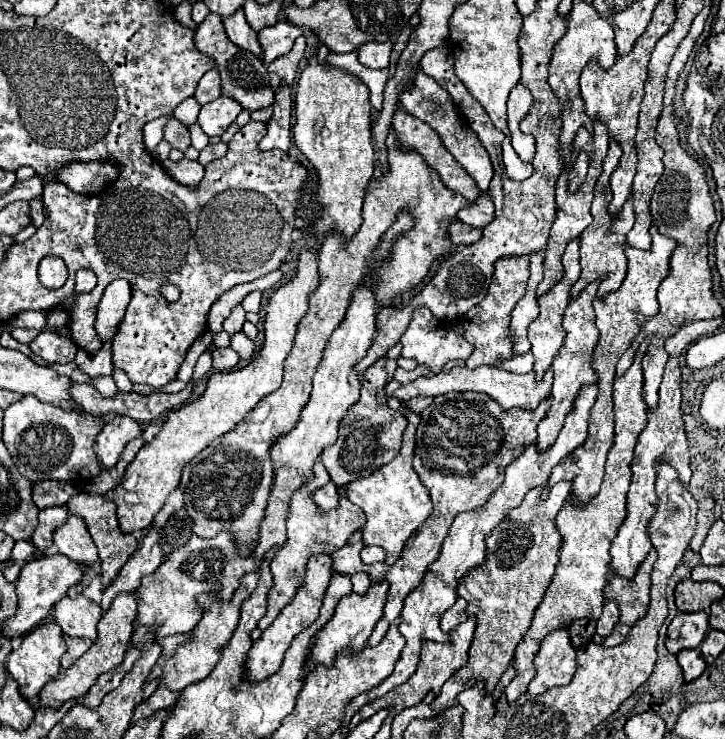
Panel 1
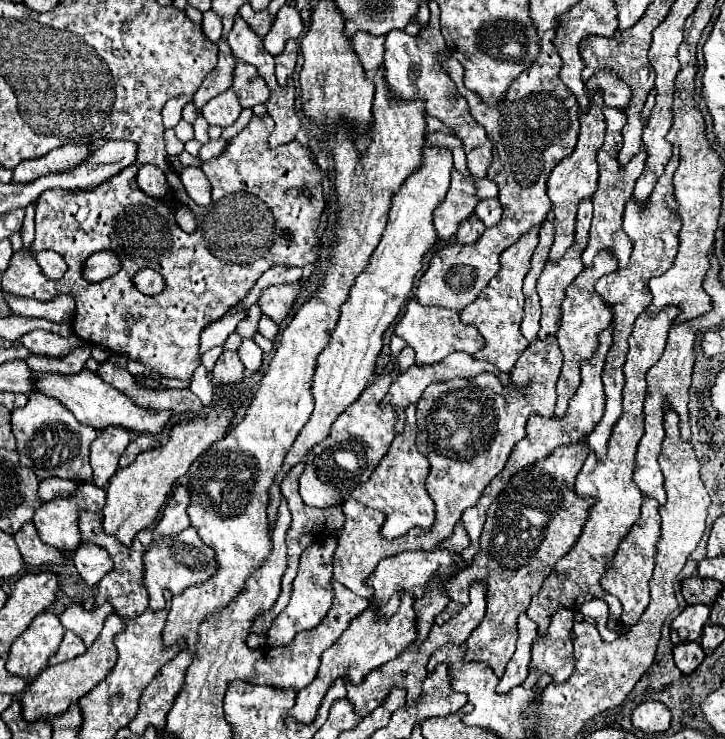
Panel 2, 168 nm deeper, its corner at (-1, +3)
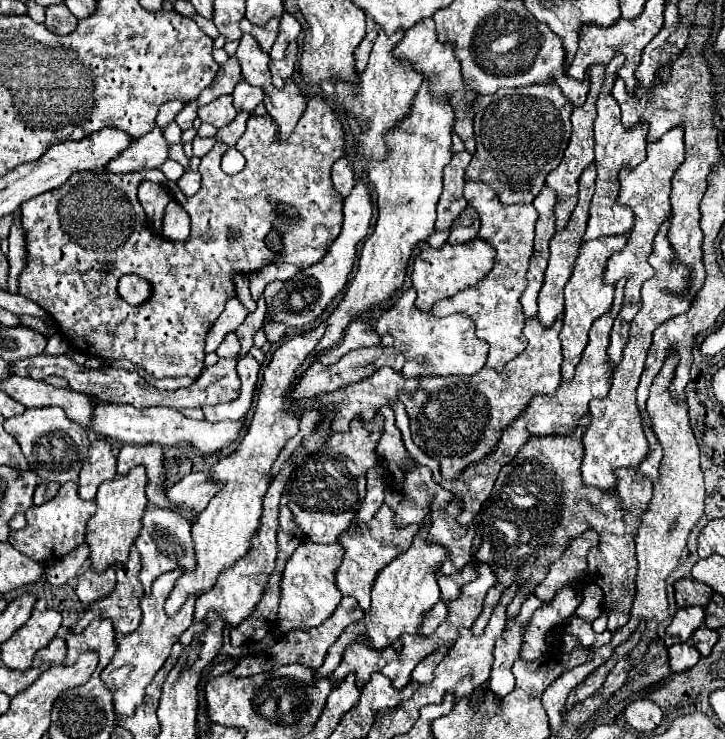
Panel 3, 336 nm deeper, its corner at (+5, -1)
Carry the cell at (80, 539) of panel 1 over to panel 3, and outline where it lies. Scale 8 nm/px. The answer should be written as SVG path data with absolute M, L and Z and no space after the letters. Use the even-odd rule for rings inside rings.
M87 567L81 571L75 593L83 603L93 603L101 597L107 597L115 587L115 569L109 567L107 571L99 573L93 567Z

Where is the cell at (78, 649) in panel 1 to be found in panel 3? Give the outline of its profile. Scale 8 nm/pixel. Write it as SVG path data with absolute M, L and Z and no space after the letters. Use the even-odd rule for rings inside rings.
M57 635L47 647L37 651L37 655L33 659L33 667L39 667L41 663L51 663L51 665L59 663L59 665L63 665L65 655L67 655L67 643L65 643L65 639L61 639Z

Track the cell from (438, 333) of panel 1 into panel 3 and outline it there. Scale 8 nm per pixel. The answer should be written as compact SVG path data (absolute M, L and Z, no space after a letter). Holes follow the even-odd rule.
M407 289L377 321L375 331L379 335L389 333L395 339L395 349L405 355L403 373L405 377L425 375L475 375L483 369L487 359L487 343L475 337L475 323L467 315L435 317L415 307L415 291Z

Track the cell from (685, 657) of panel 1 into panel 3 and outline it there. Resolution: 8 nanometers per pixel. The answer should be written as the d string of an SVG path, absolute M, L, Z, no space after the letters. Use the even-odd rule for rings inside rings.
M677 643L669 647L669 665L675 673L691 669L699 661L699 651L689 643Z

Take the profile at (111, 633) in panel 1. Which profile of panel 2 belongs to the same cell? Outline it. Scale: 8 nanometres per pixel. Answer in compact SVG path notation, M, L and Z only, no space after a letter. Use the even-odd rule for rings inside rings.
M109 615L105 621L105 627L101 631L101 635L95 639L95 643L83 653L79 655L75 661L65 661L61 665L55 667L47 667L45 671L39 673L39 677L35 679L35 683L31 683L23 697L19 699L21 703L21 713L25 721L39 721L39 719L47 719L47 717L55 717L67 711L67 707L71 705L71 701L81 699L85 693L89 693L95 685L101 683L101 679L105 679L107 671L111 671L111 665L115 665L117 659L117 651L113 645L115 635L123 629L123 619L119 615Z

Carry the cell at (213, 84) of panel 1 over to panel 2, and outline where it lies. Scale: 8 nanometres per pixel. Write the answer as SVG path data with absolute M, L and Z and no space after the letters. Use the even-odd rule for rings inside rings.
M225 38L218 42L219 63L217 67L205 77L203 85L199 87L199 91L193 97L193 103L197 109L203 109L203 105L207 101L211 101L213 97L217 97L219 93L227 91L233 83L233 71L235 71L235 57Z

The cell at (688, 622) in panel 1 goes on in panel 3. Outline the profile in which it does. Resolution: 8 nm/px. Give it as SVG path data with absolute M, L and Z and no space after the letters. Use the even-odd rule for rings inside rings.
M685 607L679 609L671 621L671 625L665 631L665 645L671 647L675 643L687 643L693 635L695 629L699 629L699 625L705 619L705 611L703 607Z

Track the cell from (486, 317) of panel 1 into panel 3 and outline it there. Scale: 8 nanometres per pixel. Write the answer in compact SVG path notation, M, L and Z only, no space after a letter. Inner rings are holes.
M467 181L465 199L479 215L481 221L479 237L487 239L493 245L497 257L489 277L485 277L483 283L477 283L475 287L455 295L453 299L435 303L431 313L435 317L447 317L455 313L465 313L467 317L471 317L477 331L475 335L489 343L489 355L485 365L495 371L503 371L503 367L527 347L527 339L523 335L525 319L519 295L527 287L525 273L529 259L533 255L533 233L537 223L537 211L533 205L509 205L509 207L501 205L497 193L481 181Z

